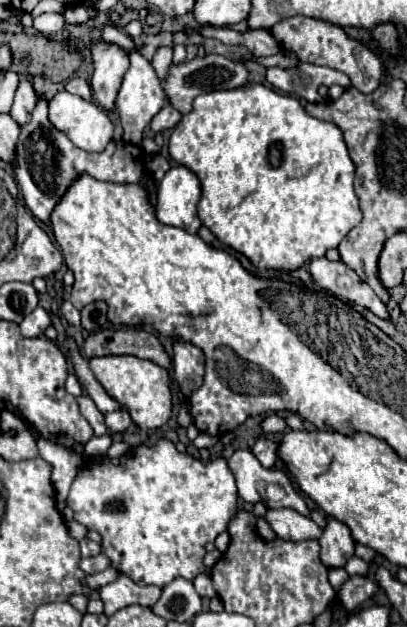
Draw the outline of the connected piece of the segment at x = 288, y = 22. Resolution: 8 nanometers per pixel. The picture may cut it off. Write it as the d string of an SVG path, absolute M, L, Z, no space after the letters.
M292 16L292 18L286 18L278 24L274 24L270 32L280 42L280 46L294 52L300 58L300 62L328 66L328 68L340 70L346 76L350 76L352 86L358 88L362 94L374 92L380 84L382 62L376 58L376 54L370 48L366 48L358 40L350 38L340 26L322 22L322 20L314 20L314 18L306 18L306 16Z

